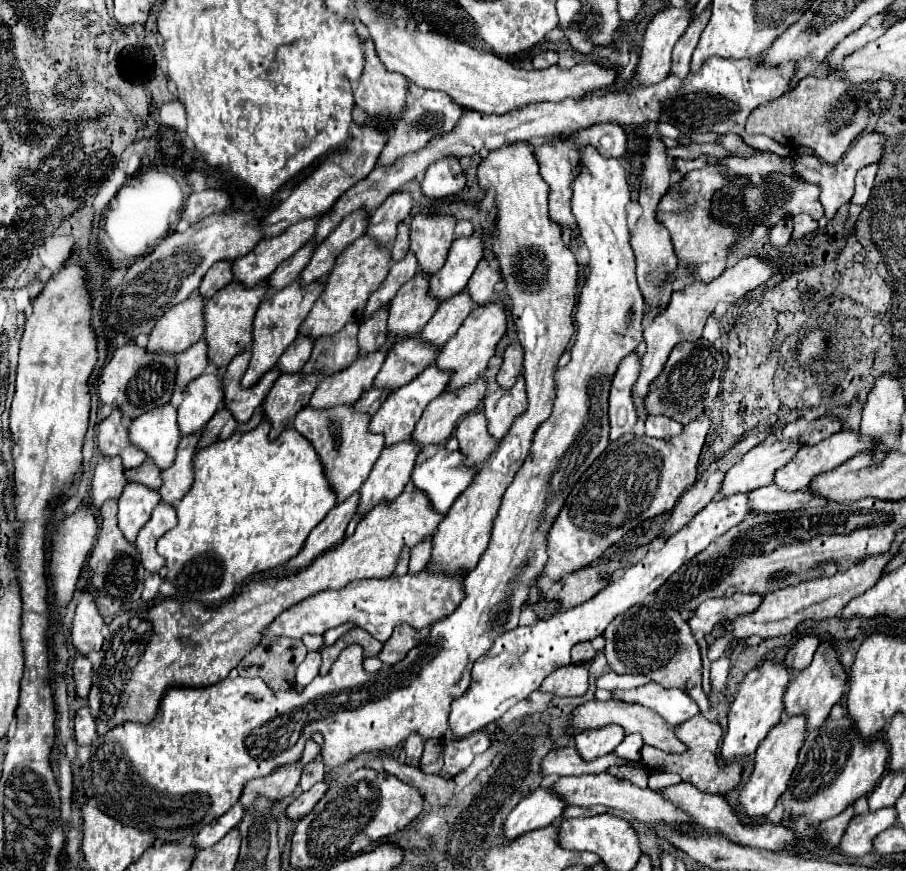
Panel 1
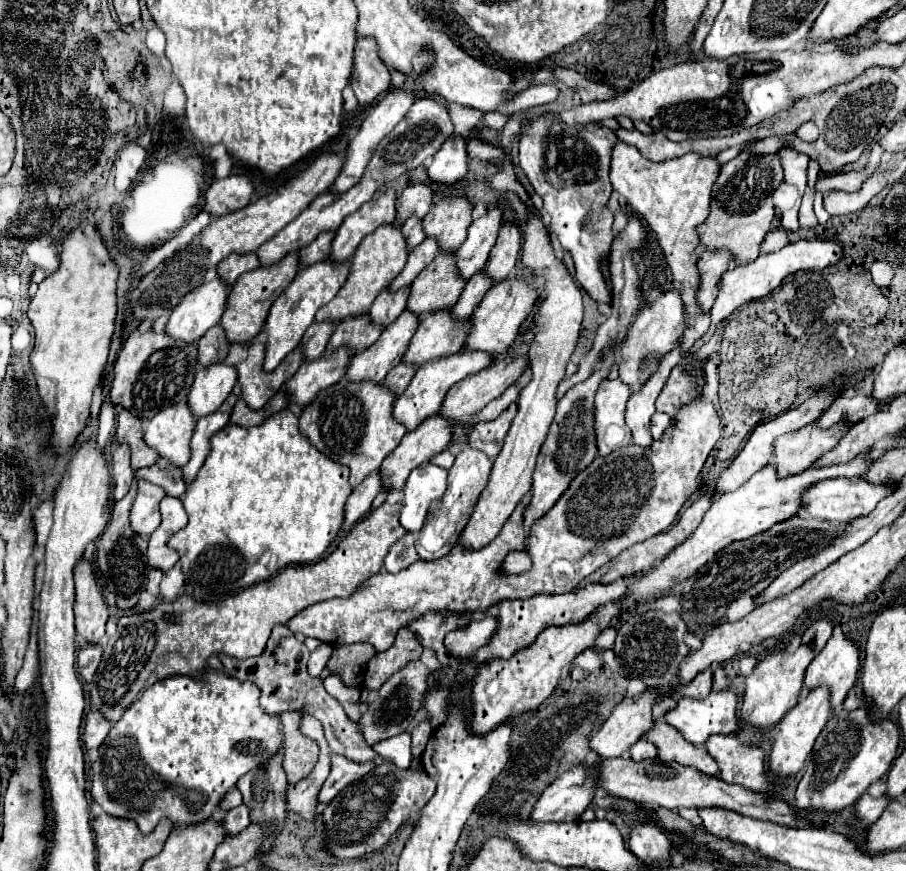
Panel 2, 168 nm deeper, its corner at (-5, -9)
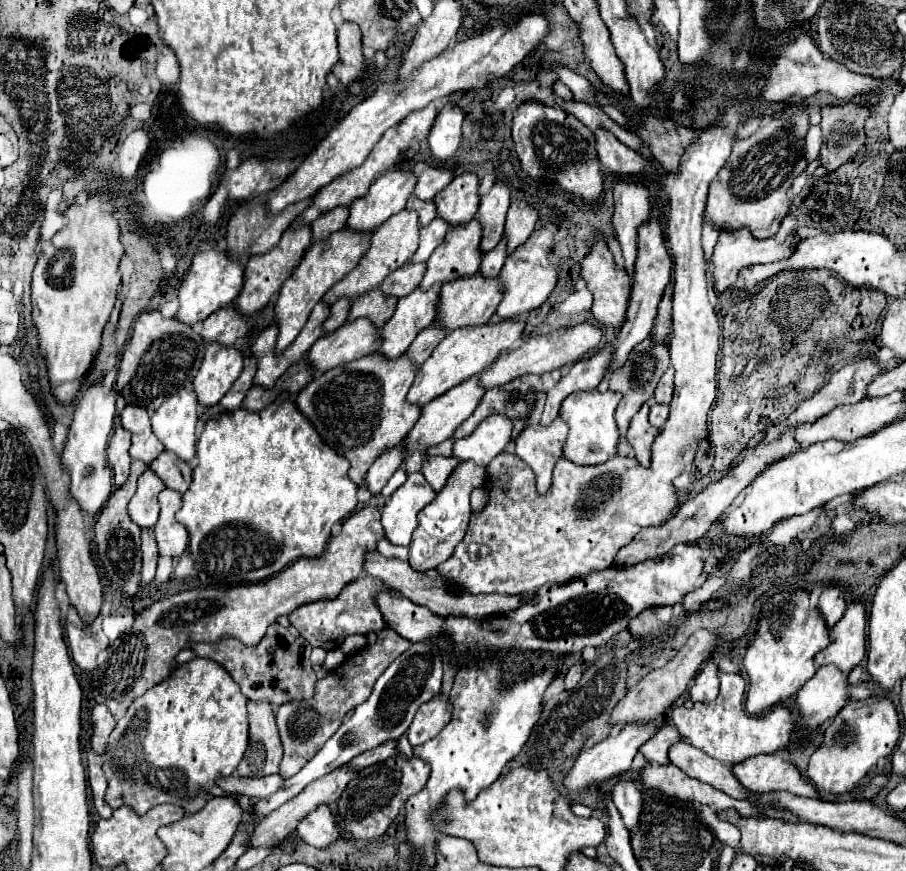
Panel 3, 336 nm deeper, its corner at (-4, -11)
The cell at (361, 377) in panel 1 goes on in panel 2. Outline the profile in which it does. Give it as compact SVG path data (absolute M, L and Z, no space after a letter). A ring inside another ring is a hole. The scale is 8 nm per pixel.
M405 310L393 326L387 326L379 340L369 346L363 352L357 352L345 370L345 378L349 382L373 382L379 384L391 368L395 368L401 362L401 356L405 354L409 340L413 338L417 330L417 316L409 314Z

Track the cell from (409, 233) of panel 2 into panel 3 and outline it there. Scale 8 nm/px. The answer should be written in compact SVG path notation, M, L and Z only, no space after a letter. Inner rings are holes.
M414 194L408 198L406 208L412 208L412 210L416 210L416 212L418 212L418 218L420 218L420 224L422 224L422 226L426 226L426 224L428 224L428 222L430 222L430 220L436 216L434 200L430 200L430 202L416 200L416 196L414 196Z

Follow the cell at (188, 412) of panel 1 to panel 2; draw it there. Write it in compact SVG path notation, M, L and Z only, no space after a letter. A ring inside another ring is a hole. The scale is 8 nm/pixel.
M227 364L199 368L189 392L189 408L199 420L219 410L237 382L237 370Z

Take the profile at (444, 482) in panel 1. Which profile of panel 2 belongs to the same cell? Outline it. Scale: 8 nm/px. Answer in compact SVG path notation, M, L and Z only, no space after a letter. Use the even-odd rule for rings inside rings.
M423 464L415 468L403 488L401 526L409 532L419 532L425 526L431 504L439 502L447 488L447 470L435 464Z

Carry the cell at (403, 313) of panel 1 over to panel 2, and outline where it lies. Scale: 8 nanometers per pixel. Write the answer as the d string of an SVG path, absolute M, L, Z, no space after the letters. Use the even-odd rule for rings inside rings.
M437 254L435 260L413 280L407 310L423 318L435 310L451 308L457 302L465 282L457 274L451 254Z

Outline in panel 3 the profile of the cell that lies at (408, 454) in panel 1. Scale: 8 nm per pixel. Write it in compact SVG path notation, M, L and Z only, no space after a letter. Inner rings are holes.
M470 376L464 384L458 384L456 388L450 388L444 396L428 402L422 408L422 414L416 422L416 426L410 430L410 434L404 438L404 448L406 454L412 454L414 450L418 452L426 452L426 448L436 446L440 442L444 442L446 438L452 436L452 432L476 410L476 404L482 400L486 388L480 388L480 384L476 384L476 376Z

